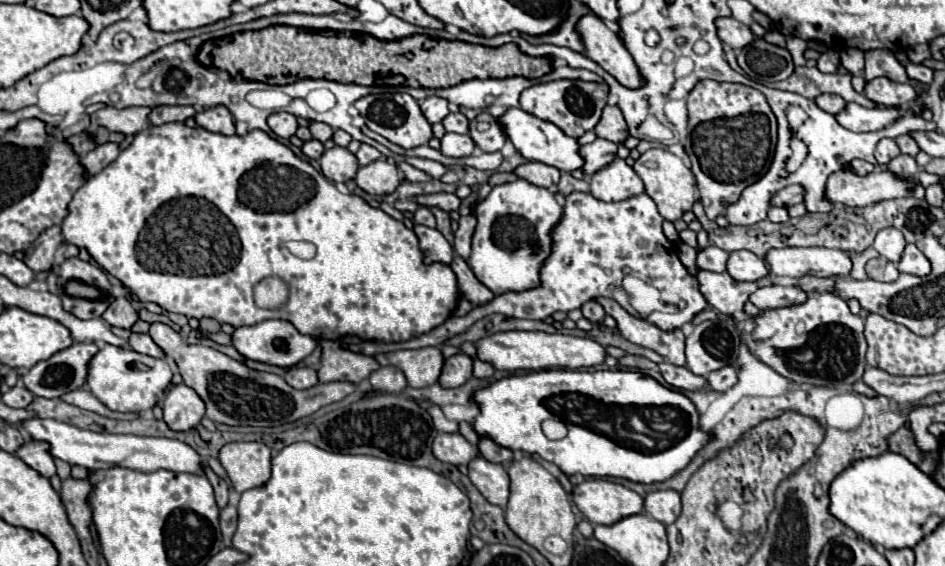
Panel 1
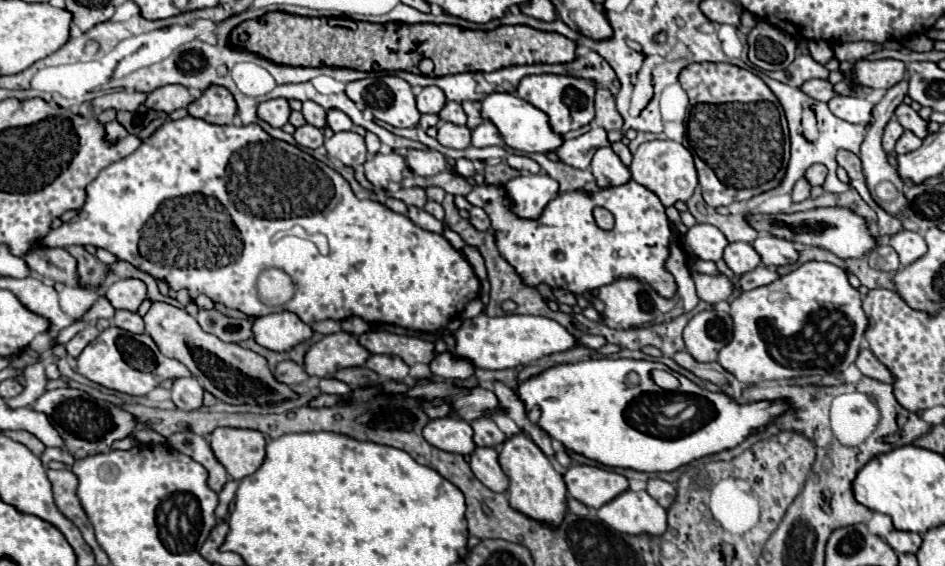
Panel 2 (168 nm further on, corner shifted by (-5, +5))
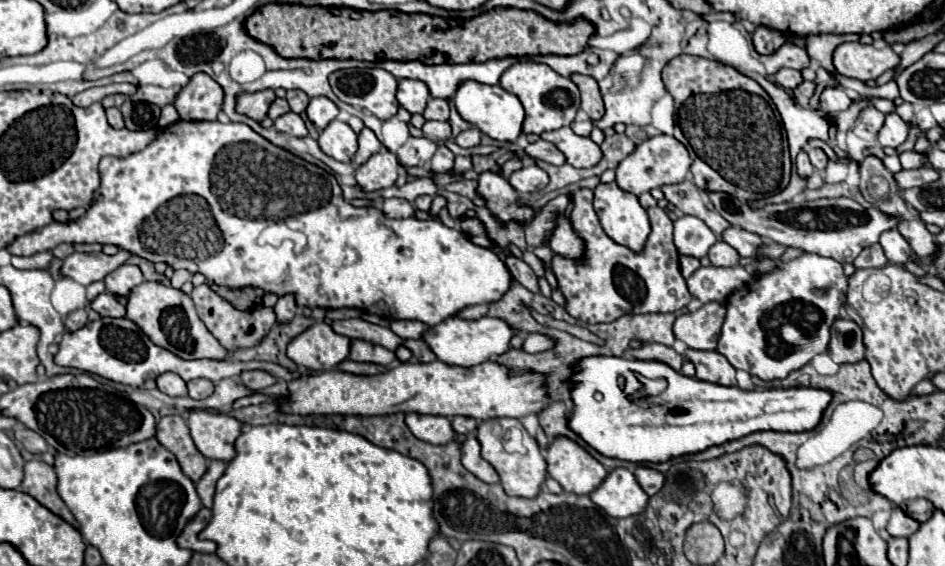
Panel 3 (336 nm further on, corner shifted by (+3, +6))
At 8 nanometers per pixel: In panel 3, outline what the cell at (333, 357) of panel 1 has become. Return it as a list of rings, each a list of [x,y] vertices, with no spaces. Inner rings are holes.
[[[320,321],[300,333],[288,345],[288,357],[298,365],[312,371],[330,371],[350,353],[350,339],[336,335],[336,331]]]

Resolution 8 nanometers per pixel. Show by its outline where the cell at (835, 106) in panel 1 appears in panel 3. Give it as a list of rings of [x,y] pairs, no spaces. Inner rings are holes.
[[[792,69],[778,71],[778,73],[774,75],[774,79],[776,79],[784,89],[792,89],[792,91],[796,91],[798,85],[804,81],[804,79],[802,79],[802,73],[800,73],[800,71],[792,71]]]

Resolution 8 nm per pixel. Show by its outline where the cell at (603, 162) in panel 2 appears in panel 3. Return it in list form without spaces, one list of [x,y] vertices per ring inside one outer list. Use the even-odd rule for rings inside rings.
[[[570,127],[548,131],[540,137],[554,143],[566,155],[568,163],[578,169],[590,169],[602,161],[602,149],[592,139],[578,137]]]

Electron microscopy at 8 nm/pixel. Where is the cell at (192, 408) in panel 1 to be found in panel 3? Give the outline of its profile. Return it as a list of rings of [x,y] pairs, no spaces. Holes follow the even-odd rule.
[[[164,373],[156,379],[158,383],[158,389],[170,397],[184,397],[188,395],[188,387],[186,387],[186,381],[176,375],[176,373]]]

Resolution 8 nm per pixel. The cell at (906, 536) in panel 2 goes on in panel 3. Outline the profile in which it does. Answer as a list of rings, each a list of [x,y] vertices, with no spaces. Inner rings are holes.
[[[894,507],[890,523],[886,527],[888,535],[908,539],[916,529],[918,529],[918,523],[914,519],[908,519],[908,515],[904,515],[904,511],[900,511],[900,507]]]

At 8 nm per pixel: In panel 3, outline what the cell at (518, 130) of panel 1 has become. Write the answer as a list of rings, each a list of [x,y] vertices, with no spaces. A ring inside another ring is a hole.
[[[476,81],[462,83],[458,93],[454,95],[454,103],[456,103],[456,109],[462,115],[462,119],[470,121],[482,133],[490,135],[496,141],[514,143],[524,135],[524,131],[522,131],[524,107],[522,107],[522,103],[520,103],[520,99],[516,95],[508,93],[500,85],[482,85],[482,83],[476,83]]]

